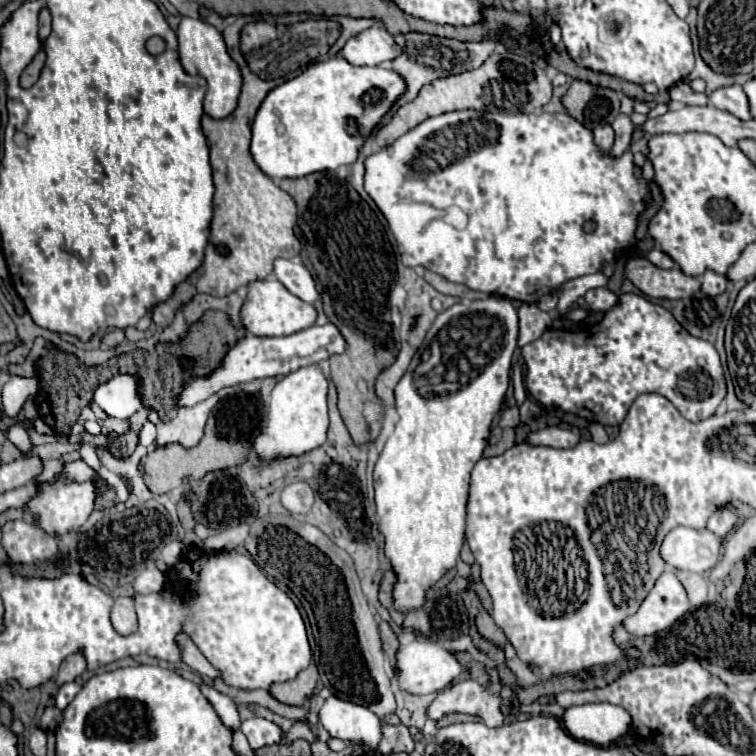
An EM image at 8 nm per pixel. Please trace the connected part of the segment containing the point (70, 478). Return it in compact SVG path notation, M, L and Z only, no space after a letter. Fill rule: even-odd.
M77 459L71 463L63 463L63 477L65 477L65 483L85 483L95 479L97 471L89 467L83 459Z

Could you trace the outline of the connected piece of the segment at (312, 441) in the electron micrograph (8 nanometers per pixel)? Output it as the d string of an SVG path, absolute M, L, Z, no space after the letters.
M301 367L275 385L267 411L267 425L253 439L251 447L261 461L299 457L325 443L327 425L327 377L317 367Z

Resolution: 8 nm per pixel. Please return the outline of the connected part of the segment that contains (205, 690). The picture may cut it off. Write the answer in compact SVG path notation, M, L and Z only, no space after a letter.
M201 685L201 693L205 695L205 699L213 705L215 713L219 715L219 719L223 721L225 727L229 727L231 731L239 729L239 713L237 713L237 705L223 693L215 691L209 685Z

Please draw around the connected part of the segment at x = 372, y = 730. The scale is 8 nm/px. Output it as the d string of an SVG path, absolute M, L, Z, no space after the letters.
M331 695L323 701L317 715L319 723L329 731L331 737L365 741L371 747L377 747L381 741L379 719L363 705Z

